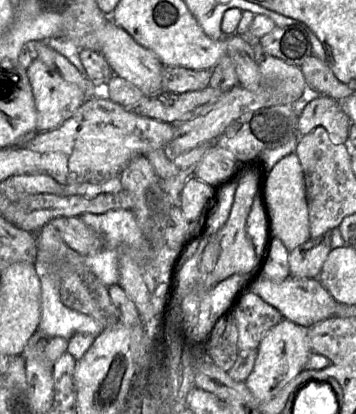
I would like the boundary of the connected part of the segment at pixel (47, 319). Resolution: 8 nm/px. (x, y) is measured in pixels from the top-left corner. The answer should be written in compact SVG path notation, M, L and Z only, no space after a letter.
M48 266L37 271L41 287L40 321L38 328L50 337L69 339L75 334L99 336L104 328L93 317L66 307L60 298L59 283Z

